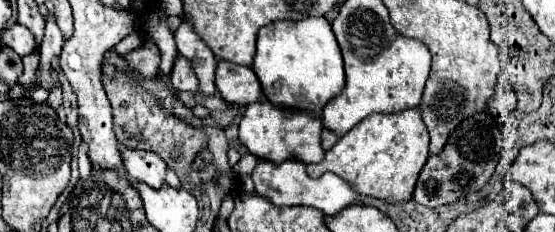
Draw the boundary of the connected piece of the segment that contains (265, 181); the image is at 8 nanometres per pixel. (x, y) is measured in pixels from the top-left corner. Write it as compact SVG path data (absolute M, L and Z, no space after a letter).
M260 160L252 172L252 180L254 180L256 192L266 196L276 206L314 206L322 210L326 216L336 216L344 208L360 202L360 192L352 184L342 180L340 176L328 172L328 174L322 174L320 178L310 178L306 172L306 166L296 160L286 160L282 164Z

